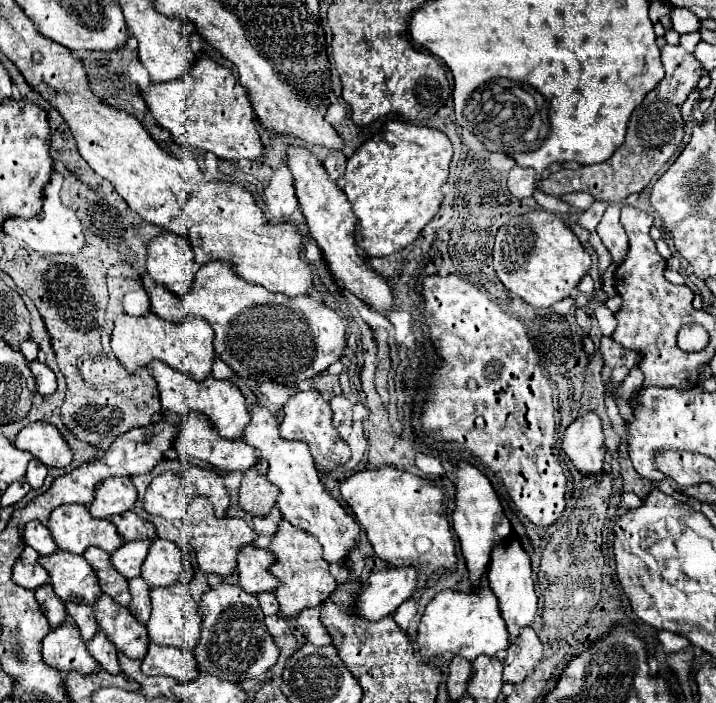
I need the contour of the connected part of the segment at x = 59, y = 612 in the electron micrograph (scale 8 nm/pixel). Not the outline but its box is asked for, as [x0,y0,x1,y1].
[36,584,68,628]

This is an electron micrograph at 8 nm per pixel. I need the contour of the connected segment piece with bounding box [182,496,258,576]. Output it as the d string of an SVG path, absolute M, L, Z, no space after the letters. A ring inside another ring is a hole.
M194 496L186 508L186 514L182 518L182 528L186 534L190 534L190 546L196 550L196 562L198 568L206 574L216 572L220 576L228 576L236 568L236 552L244 544L256 542L258 534L242 520L242 518L230 518L222 516L218 518L214 514L214 508L208 498L204 496Z

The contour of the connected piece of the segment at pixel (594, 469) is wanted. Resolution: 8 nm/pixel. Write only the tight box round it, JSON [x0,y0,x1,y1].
[562,412,606,480]

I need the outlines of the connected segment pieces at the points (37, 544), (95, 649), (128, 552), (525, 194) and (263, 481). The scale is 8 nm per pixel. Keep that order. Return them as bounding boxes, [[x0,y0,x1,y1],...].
[[24,520,58,556],[88,632,118,674],[112,538,152,578],[508,166,536,200],[238,460,278,518]]

